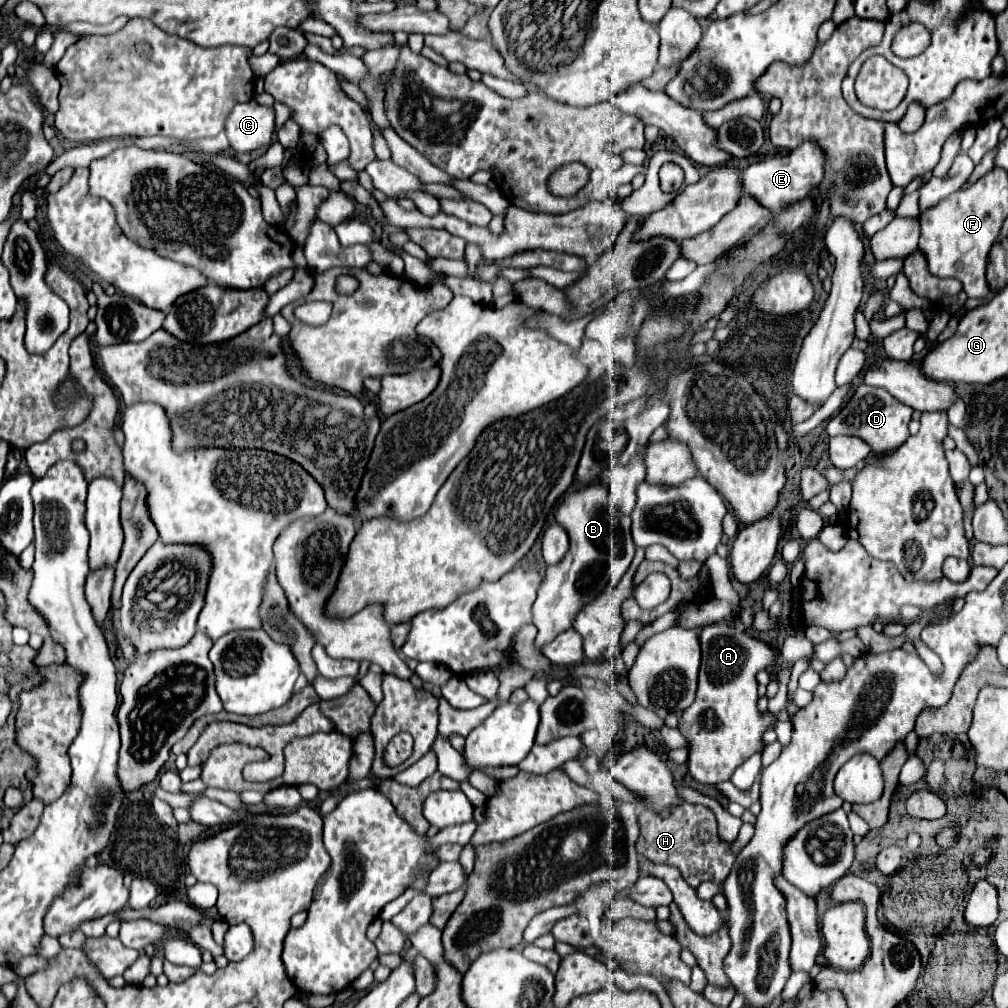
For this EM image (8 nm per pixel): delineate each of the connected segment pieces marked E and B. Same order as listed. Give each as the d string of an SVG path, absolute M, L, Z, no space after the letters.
M805 141L797 149L789 151L781 157L767 157L763 161L751 163L743 169L743 193L755 197L761 205L777 211L793 201L805 199L811 191L815 191L825 175L825 151L821 151L819 143Z
M601 483L581 487L579 491L569 491L555 507L555 519L567 531L571 547L561 563L547 567L545 581L537 593L537 601L533 605L533 623L539 629L535 639L537 649L553 641L561 631L569 629L577 613L609 587L609 565L613 559L625 559L629 569L635 555L631 519L611 507L605 485Z

